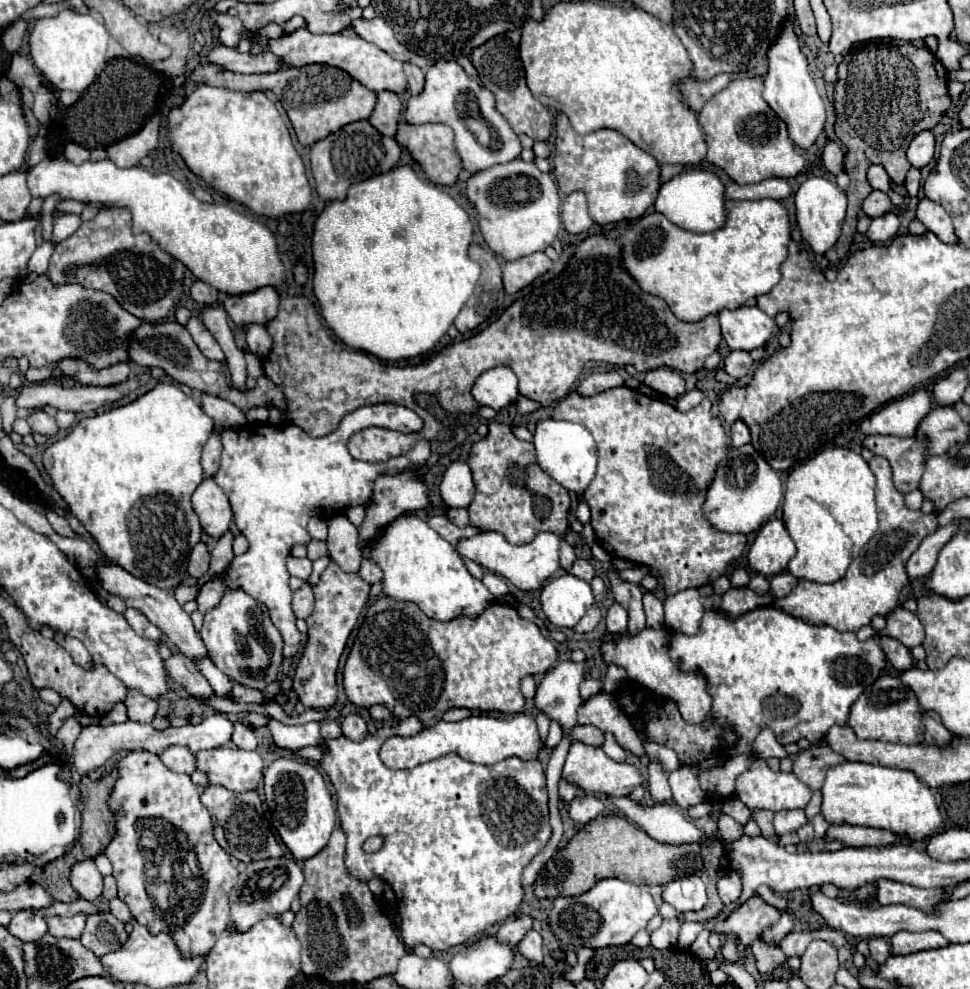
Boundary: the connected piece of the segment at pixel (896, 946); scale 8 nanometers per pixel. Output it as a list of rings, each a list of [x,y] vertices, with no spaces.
[[[928,930],[928,932],[898,932],[890,938],[890,942],[892,942],[892,954],[896,954],[896,956],[906,956],[906,954],[912,954],[912,952],[948,946],[948,940],[940,932],[934,932],[934,930]]]

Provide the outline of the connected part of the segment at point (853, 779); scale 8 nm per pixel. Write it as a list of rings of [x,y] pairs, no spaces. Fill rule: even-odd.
[[[844,762],[828,770],[822,786],[822,814],[830,824],[870,826],[910,840],[930,838],[944,824],[932,788],[920,782],[914,772],[862,762]]]

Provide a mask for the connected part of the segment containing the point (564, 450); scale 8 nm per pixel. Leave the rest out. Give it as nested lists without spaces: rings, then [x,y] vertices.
[[[544,420],[536,426],[534,432],[534,446],[536,446],[536,456],[540,468],[550,474],[558,484],[562,484],[566,490],[576,492],[580,498],[588,484],[592,482],[596,474],[596,462],[598,462],[598,452],[596,452],[596,442],[592,434],[574,422],[566,420]]]

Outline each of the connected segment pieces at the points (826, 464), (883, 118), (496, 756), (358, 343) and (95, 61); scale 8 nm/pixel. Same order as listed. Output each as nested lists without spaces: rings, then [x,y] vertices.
[[[836,446],[820,452],[800,468],[796,468],[786,484],[786,494],[784,494],[784,524],[796,542],[798,554],[790,560],[788,572],[796,574],[796,578],[806,578],[812,582],[822,582],[830,584],[840,580],[846,574],[846,568],[850,566],[852,558],[864,548],[864,544],[874,536],[878,530],[878,514],[876,514],[876,502],[874,502],[874,472],[870,470],[868,462],[852,452],[850,448]]]
[[[866,44],[854,48],[844,56],[838,66],[838,82],[834,88],[834,108],[836,108],[836,136],[846,146],[844,172],[850,176],[848,214],[842,226],[842,234],[832,250],[826,252],[830,266],[836,260],[846,258],[856,232],[858,212],[864,198],[870,194],[870,184],[864,176],[864,162],[876,162],[886,168],[894,184],[904,184],[910,162],[906,160],[906,150],[916,132],[934,128],[946,110],[952,106],[952,96],[948,92],[948,72],[940,60],[928,48],[916,48],[912,44],[904,46],[876,46]]]
[[[474,714],[460,722],[436,722],[434,726],[428,726],[416,736],[402,738],[392,736],[382,744],[380,758],[388,768],[414,768],[418,764],[424,764],[428,760],[434,760],[438,756],[444,756],[448,752],[456,752],[460,758],[476,764],[496,764],[510,756],[518,756],[524,760],[536,760],[542,752],[544,742],[540,740],[536,722],[530,714],[514,714],[508,718],[494,718],[484,714]]]
[[[396,166],[386,174],[352,184],[348,198],[330,202],[314,222],[313,292],[326,324],[346,346],[370,352],[380,360],[430,352],[448,332],[480,278],[480,266],[466,254],[472,232],[470,216],[456,200],[422,180],[412,166]]]
[[[62,8],[56,18],[36,20],[30,32],[30,54],[34,58],[34,64],[42,72],[46,82],[58,92],[72,90],[82,94],[104,70],[106,46],[108,46],[108,32],[98,16],[76,14],[66,8]]]

